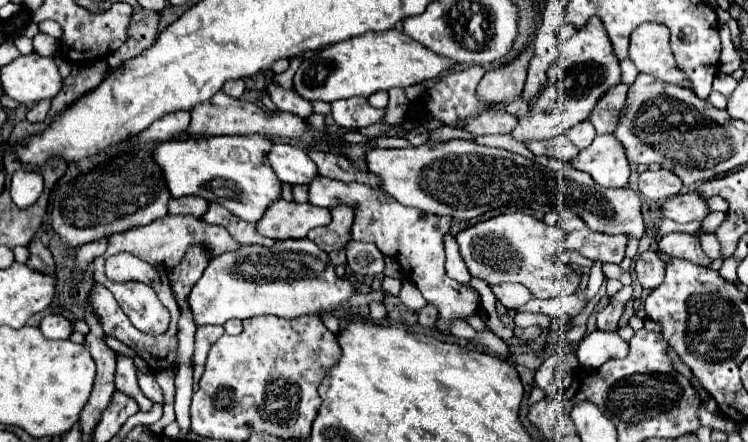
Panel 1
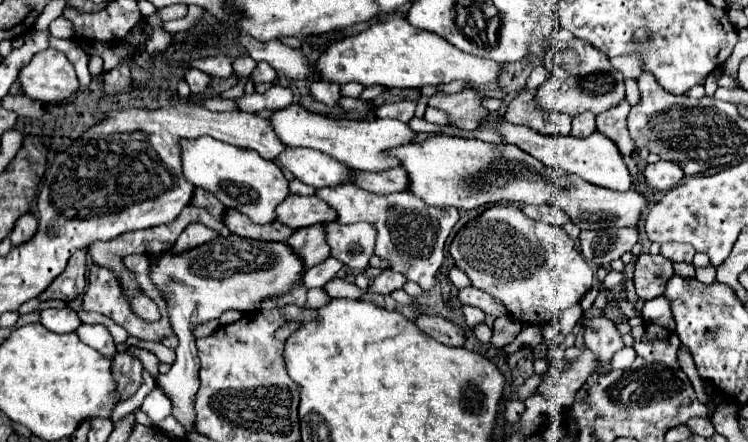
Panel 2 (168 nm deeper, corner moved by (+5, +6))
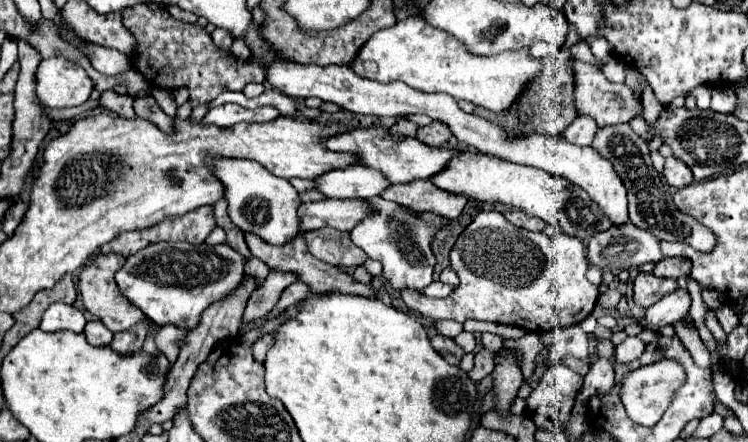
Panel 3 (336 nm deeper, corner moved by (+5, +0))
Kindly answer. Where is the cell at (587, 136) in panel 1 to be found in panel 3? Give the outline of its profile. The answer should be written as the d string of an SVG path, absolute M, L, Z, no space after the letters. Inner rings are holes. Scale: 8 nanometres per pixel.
M576 116L576 120L564 130L564 138L578 146L590 146L598 126L590 116Z

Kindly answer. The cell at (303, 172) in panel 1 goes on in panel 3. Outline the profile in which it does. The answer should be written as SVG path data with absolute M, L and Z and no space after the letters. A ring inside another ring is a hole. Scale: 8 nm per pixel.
M362 164L330 170L314 178L316 190L326 198L372 198L378 196L390 182L378 170Z

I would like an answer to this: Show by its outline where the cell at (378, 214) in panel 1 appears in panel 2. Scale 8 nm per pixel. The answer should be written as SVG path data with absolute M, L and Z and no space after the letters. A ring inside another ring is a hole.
M342 184L322 188L316 192L318 198L328 202L338 212L340 224L368 222L378 230L374 254L388 262L388 268L416 282L422 290L430 290L436 282L436 272L444 260L444 240L458 222L456 208L430 208L422 204L412 192L396 192L378 196L358 188L356 184Z

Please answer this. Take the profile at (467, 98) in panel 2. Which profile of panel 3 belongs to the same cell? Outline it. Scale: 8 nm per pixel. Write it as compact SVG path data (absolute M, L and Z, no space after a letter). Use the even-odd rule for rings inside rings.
M432 122L430 126L424 126L424 128L418 128L418 134L416 138L428 146L442 146L444 142L448 142L452 136L452 132L448 130L448 126L444 122Z

